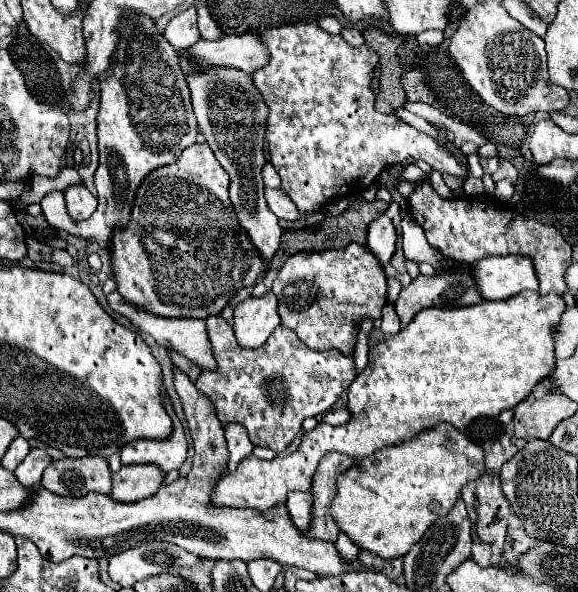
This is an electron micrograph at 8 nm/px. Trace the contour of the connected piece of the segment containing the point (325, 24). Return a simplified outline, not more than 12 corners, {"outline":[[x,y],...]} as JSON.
{"outline":[[322,17],[318,25],[330,35],[340,35],[336,17]]}

